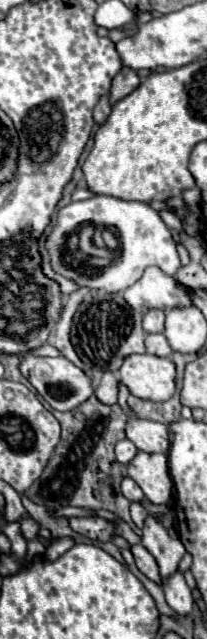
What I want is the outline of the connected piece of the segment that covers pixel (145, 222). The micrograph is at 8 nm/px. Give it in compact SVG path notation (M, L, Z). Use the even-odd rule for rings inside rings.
M95 195L95 197L89 197L85 201L71 201L63 209L59 209L57 221L55 221L51 233L49 233L47 241L45 241L45 247L53 253L53 259L51 259L53 271L57 271L59 275L75 281L79 287L87 287L87 289L95 289L95 291L105 291L105 293L121 293L121 291L125 291L151 265L159 267L169 277L175 277L177 269L181 267L173 233L165 225L165 221L161 219L159 211L155 211L149 203L123 201L123 199L109 197L109 195ZM83 223L115 227L119 231L119 237L121 237L121 255L119 255L119 259L111 261L107 267L103 267L103 269L99 269L97 273L91 273L91 275L85 275L81 269L65 267L61 263L61 255L63 255L61 247L63 247L67 235L77 231Z

